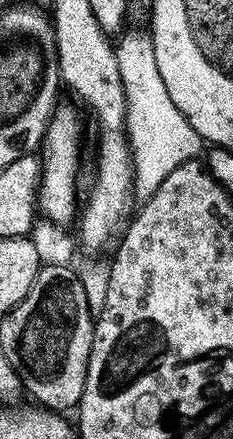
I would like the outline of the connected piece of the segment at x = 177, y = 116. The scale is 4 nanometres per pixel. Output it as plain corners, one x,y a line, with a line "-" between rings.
144,31
128,32
120,37
121,41
116,41
115,47
125,95
125,136
129,139
129,153
133,159
133,194
138,201
144,202
159,190
163,178
167,178
171,170
202,155
203,141
179,106
171,102
159,66
155,66
152,39

